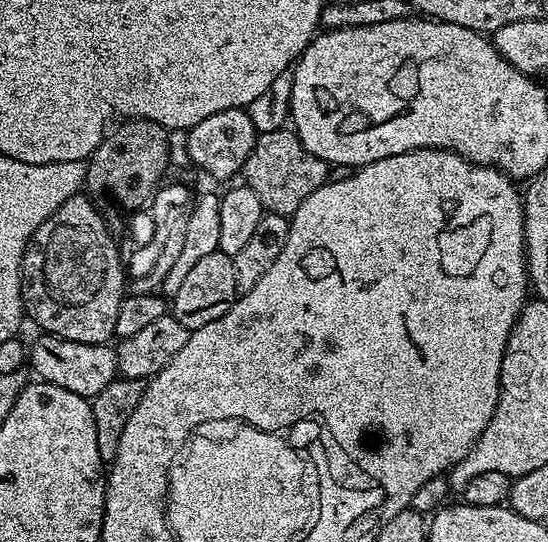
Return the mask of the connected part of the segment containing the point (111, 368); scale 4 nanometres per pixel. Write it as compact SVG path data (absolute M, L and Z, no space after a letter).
M39 335L39 340L29 345L28 364L39 381L64 386L64 390L72 390L76 394L92 398L108 386L108 382L119 379L118 354L109 343L89 344L88 342L72 342L59 336Z

